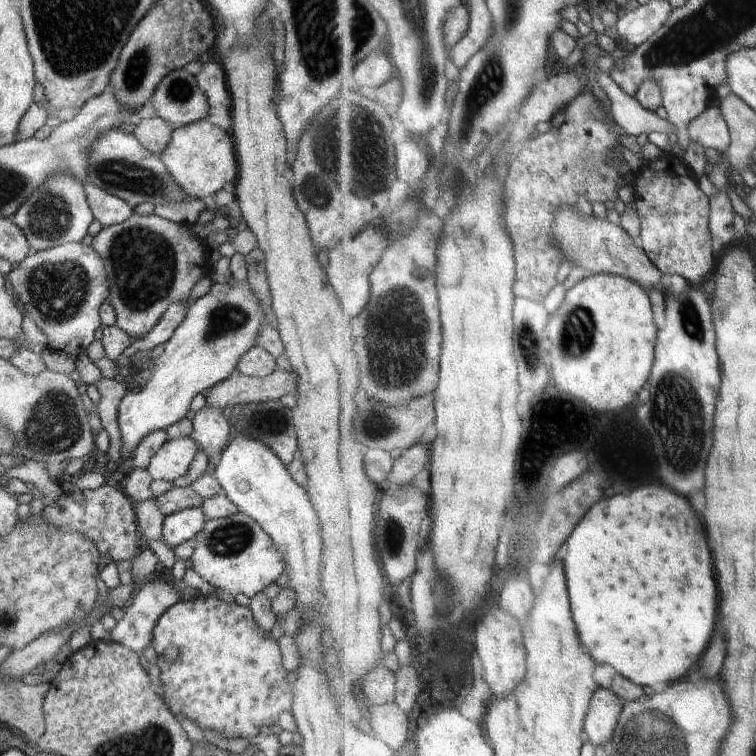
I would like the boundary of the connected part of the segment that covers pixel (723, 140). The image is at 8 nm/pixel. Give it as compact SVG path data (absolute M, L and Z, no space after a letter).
M720 106L708 107L689 126L692 141L699 142L707 149L727 152L732 144L732 131Z

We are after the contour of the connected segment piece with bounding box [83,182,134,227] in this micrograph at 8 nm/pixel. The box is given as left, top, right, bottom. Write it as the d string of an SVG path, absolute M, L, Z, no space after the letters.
M84 182L83 189L85 190L93 217L103 227L120 224L134 213L133 207L125 200L102 190L99 186Z

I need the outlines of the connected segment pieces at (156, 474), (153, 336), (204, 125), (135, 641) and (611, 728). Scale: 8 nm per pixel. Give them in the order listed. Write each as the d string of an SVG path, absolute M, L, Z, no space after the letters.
M190 436L166 441L150 459L146 470L154 481L172 483L185 476L198 448Z
M187 302L171 304L162 315L160 322L149 333L133 340L130 352L150 352L160 344L166 344L186 318L188 306Z
M207 121L174 128L160 160L166 165L171 179L192 199L212 196L226 184L234 184L237 180L237 158L231 134Z
M156 577L151 580L144 588L140 588L132 600L132 604L128 605L125 610L124 616L117 621L117 625L110 631L111 643L118 643L127 646L129 649L136 651L137 653L142 652L146 646L151 645L152 640L152 629L158 620L158 617L168 610L173 604L180 601L180 593L176 585L172 582Z
M597 689L585 722L585 730L594 746L606 747L612 742L624 705L613 690Z

